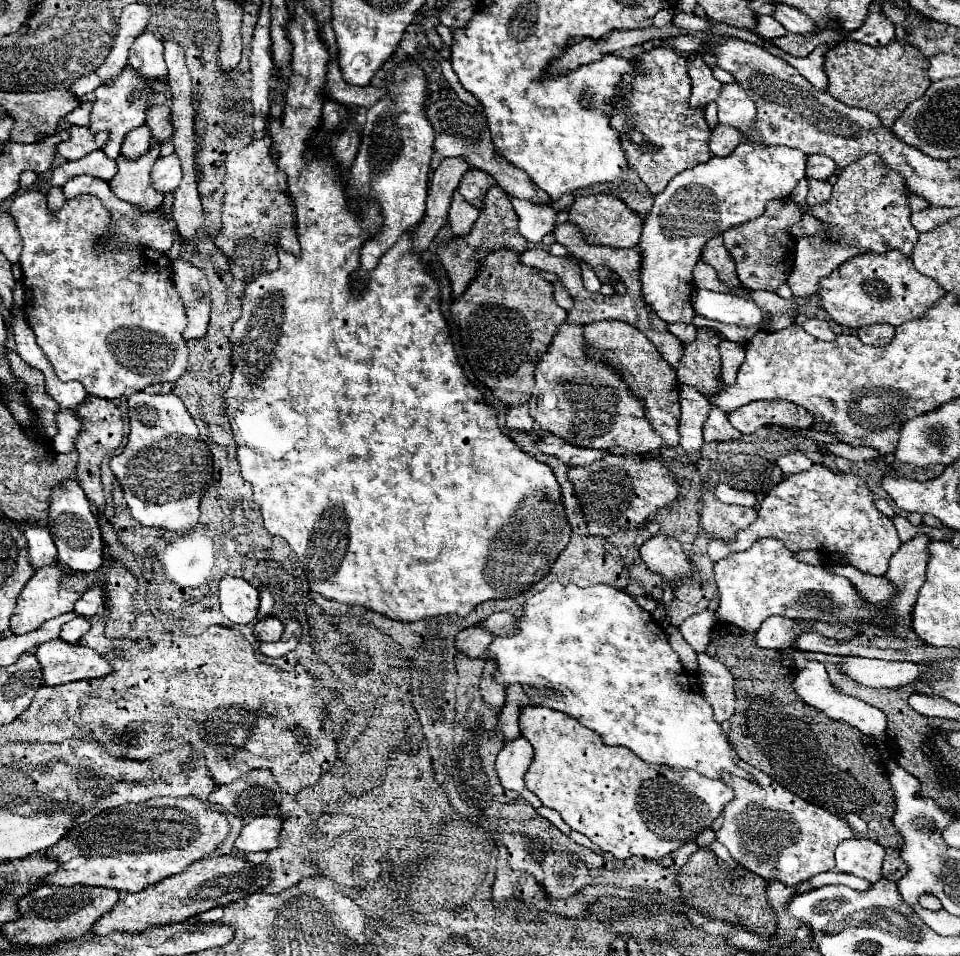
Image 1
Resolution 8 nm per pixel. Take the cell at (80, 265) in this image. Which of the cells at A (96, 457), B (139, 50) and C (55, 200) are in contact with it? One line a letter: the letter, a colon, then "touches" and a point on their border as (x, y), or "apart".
A: touches (98, 396)
B: apart
C: touches (49, 206)

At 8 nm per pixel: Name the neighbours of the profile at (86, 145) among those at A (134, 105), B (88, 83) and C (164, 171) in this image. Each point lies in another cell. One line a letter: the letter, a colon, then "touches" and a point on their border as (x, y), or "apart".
A: touches (100, 131)
B: apart
C: apart

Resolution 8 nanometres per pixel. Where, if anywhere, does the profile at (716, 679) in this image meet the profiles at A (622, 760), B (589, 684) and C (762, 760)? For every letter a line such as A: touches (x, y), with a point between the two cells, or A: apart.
A: apart
B: touches (711, 707)
C: touches (731, 675)

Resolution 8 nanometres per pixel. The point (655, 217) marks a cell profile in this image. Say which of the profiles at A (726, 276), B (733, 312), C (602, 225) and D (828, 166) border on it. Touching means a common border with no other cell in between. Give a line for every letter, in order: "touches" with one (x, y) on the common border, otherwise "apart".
A: touches (707, 241)
B: touches (691, 302)
C: touches (640, 231)
D: touches (805, 166)

